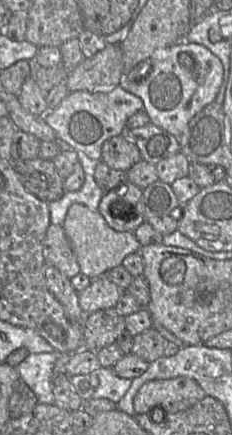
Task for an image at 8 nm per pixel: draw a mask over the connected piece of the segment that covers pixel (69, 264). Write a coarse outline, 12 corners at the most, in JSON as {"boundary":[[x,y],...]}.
{"boundary":[[50,224],[46,264],[69,279],[80,267],[62,225]]}

